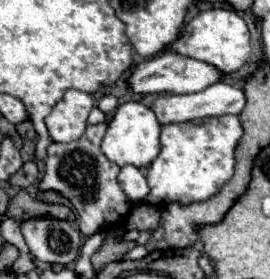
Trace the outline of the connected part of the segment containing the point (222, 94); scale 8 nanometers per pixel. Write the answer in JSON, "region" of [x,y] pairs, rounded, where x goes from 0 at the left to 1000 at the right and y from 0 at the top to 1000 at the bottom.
{"region":[[[837,294],[785,301],[748,330],[652,344],[607,337],[563,366],[563,394],[600,452],[667,444],[770,416],[830,416],[830,409],[889,409],[904,394],[911,351],[896,315],[867,315]]]}

